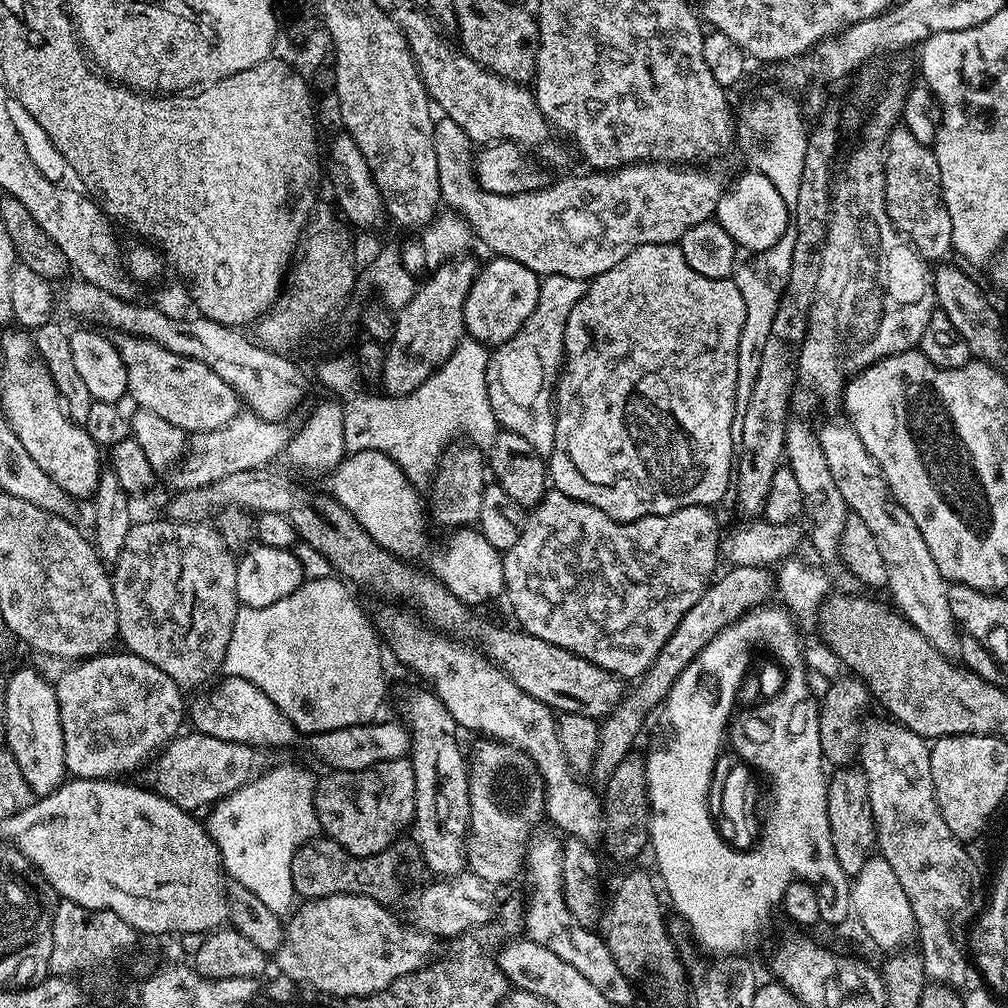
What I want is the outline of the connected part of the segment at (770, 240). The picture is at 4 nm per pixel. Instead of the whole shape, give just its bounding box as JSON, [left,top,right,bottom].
[714,169,790,254]

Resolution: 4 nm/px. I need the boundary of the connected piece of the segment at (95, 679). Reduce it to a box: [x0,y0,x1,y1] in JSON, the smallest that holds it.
[54,650,186,780]

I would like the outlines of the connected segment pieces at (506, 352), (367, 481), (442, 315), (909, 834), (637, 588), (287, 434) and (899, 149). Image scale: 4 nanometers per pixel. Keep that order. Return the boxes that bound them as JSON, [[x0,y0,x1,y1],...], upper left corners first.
[[486,276,585,458],[327,450,426,558],[382,258,478,395],[858,718,986,978],[503,490,722,678],[172,410,293,488],[884,126,952,262]]

